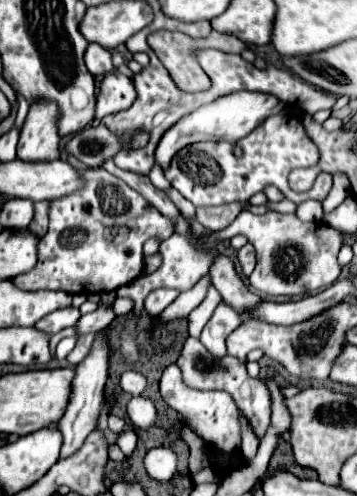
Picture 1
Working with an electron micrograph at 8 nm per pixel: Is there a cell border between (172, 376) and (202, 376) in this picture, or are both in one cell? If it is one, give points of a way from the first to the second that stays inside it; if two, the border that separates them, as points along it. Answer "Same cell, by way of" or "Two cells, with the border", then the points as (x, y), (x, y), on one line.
Two cells, with the border (176, 362), (178, 368), (182, 371), (184, 382), (188, 386), (198, 390), (226, 391), (234, 399), (239, 411)

